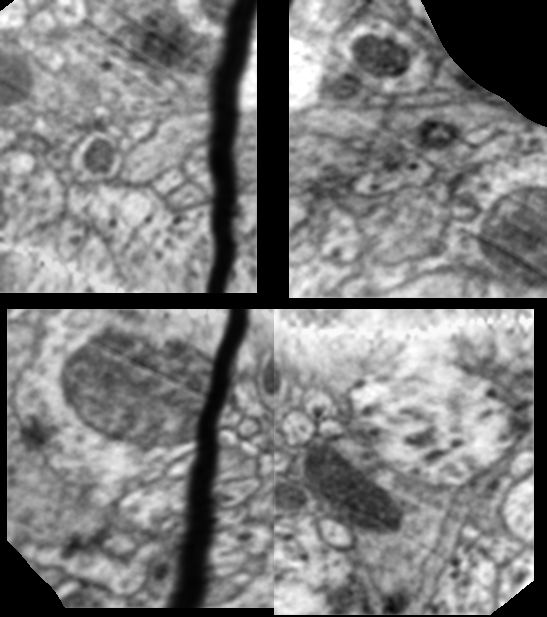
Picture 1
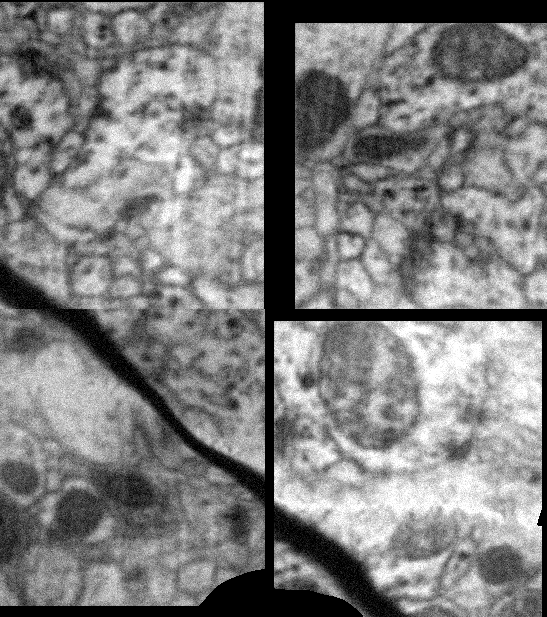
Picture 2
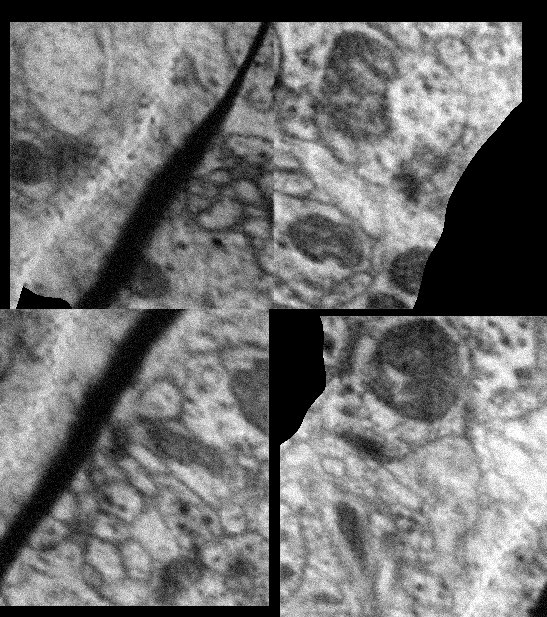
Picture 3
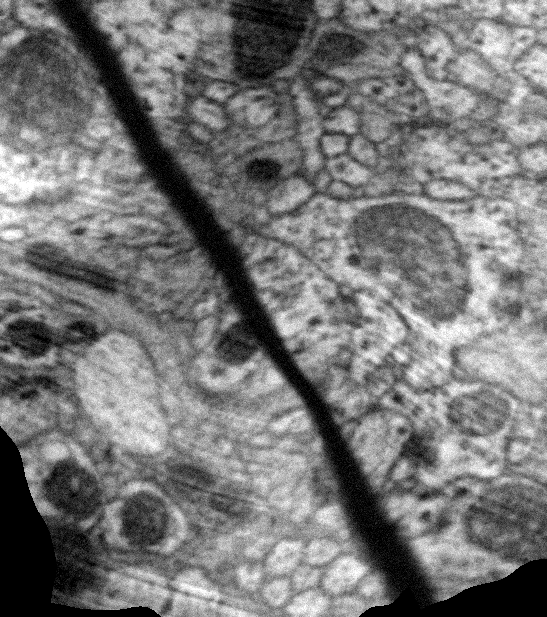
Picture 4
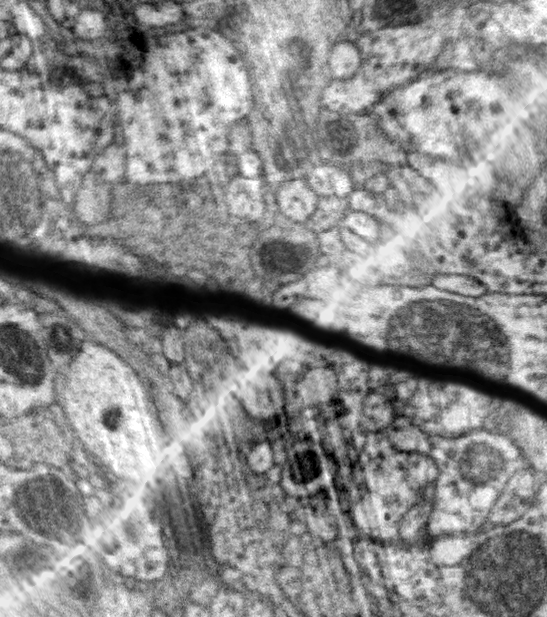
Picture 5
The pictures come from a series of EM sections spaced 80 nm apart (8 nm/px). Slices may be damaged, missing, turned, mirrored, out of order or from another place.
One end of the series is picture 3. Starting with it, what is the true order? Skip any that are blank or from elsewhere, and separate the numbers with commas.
3, 2, 4, 1, 5

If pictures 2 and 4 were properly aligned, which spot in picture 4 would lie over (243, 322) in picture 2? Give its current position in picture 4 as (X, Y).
(282, 252)

